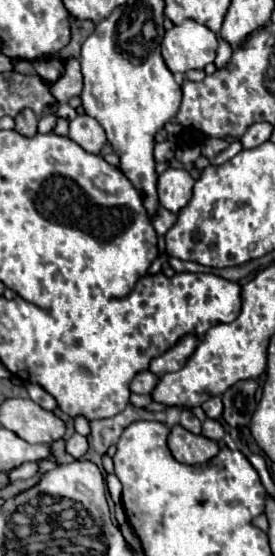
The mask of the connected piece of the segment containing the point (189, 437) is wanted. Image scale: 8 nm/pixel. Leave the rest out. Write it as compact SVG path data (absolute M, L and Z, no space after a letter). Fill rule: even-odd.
M177 424L171 428L169 434L169 450L175 456L175 460L183 464L203 464L219 452L219 444L207 440L205 436L191 434Z

